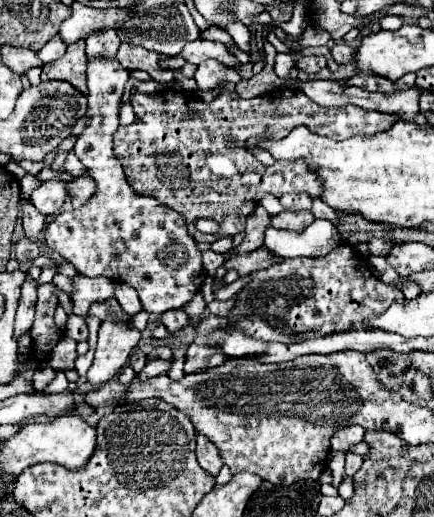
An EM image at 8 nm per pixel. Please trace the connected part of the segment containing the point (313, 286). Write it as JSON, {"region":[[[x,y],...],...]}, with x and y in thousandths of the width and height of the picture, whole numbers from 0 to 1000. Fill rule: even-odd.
{"region":[[[781,474],[758,493],[735,501],[698,501],[698,509],[703,509],[703,532],[698,528],[675,532],[675,501],[652,505],[652,513],[638,509],[611,524],[588,524],[583,544],[569,547],[546,567],[541,594],[523,613],[482,609],[472,621],[454,629],[449,660],[431,675],[422,718],[459,721],[523,698],[509,675],[472,667],[477,648],[500,632],[537,629],[541,636],[560,640],[583,656],[675,663],[689,656],[698,660],[698,656],[744,652],[767,640],[795,640],[804,632],[827,629],[832,617],[855,605],[864,609],[887,605],[906,582],[933,582],[910,555],[896,555],[882,544],[873,544],[850,524],[846,513],[841,524],[823,520],[832,505],[809,482],[809,474]],[[671,536],[689,536],[689,540],[671,540]]]}

